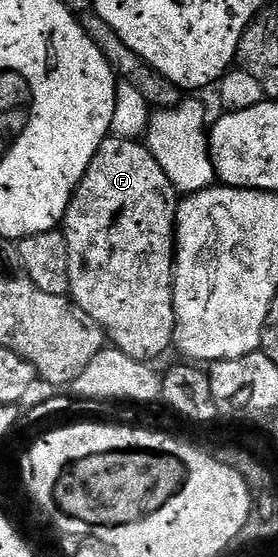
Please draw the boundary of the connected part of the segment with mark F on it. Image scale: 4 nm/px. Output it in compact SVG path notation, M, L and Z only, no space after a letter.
M116 135L107 136L105 142L96 150L84 178L76 186L70 199L66 216L60 225L68 242L68 274L70 275L69 295L75 304L88 314L88 318L96 318L96 322L106 331L107 341L118 348L128 358L143 362L154 362L157 356L171 351L174 342L174 249L176 247L176 190L156 158L152 158L149 148L138 140L125 140Z

